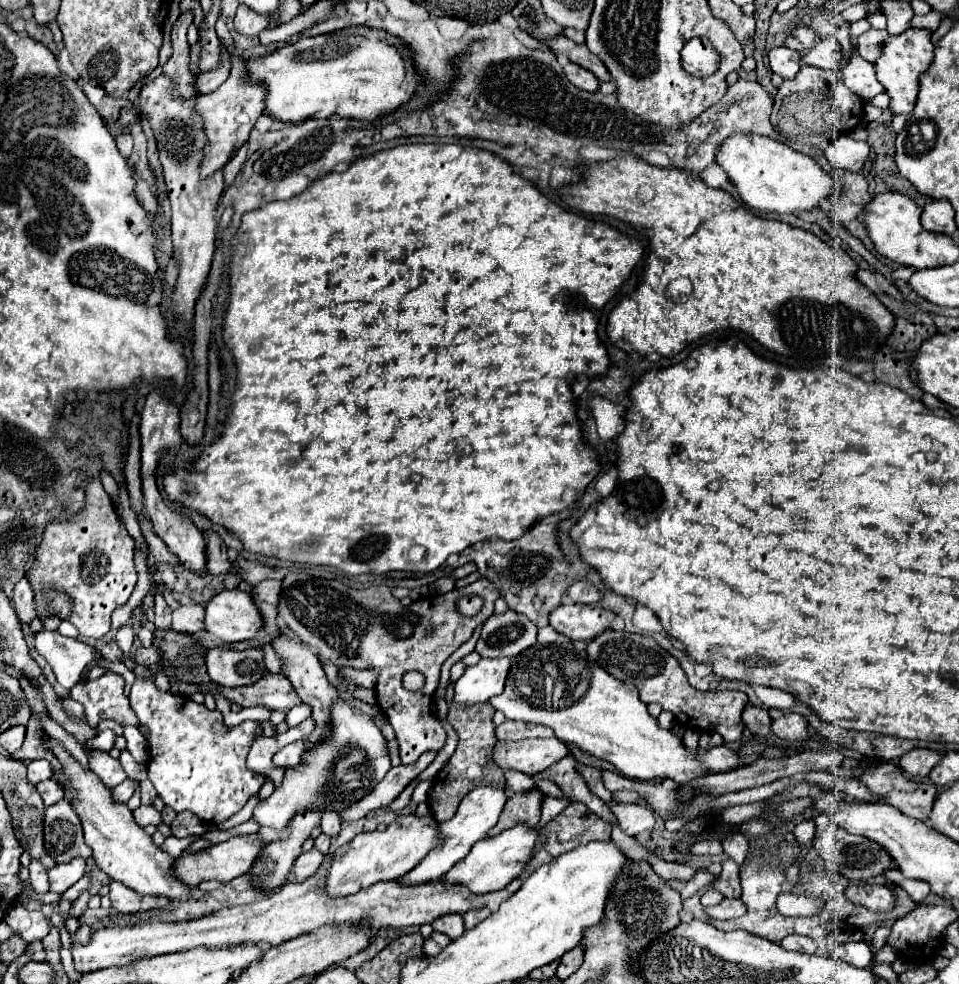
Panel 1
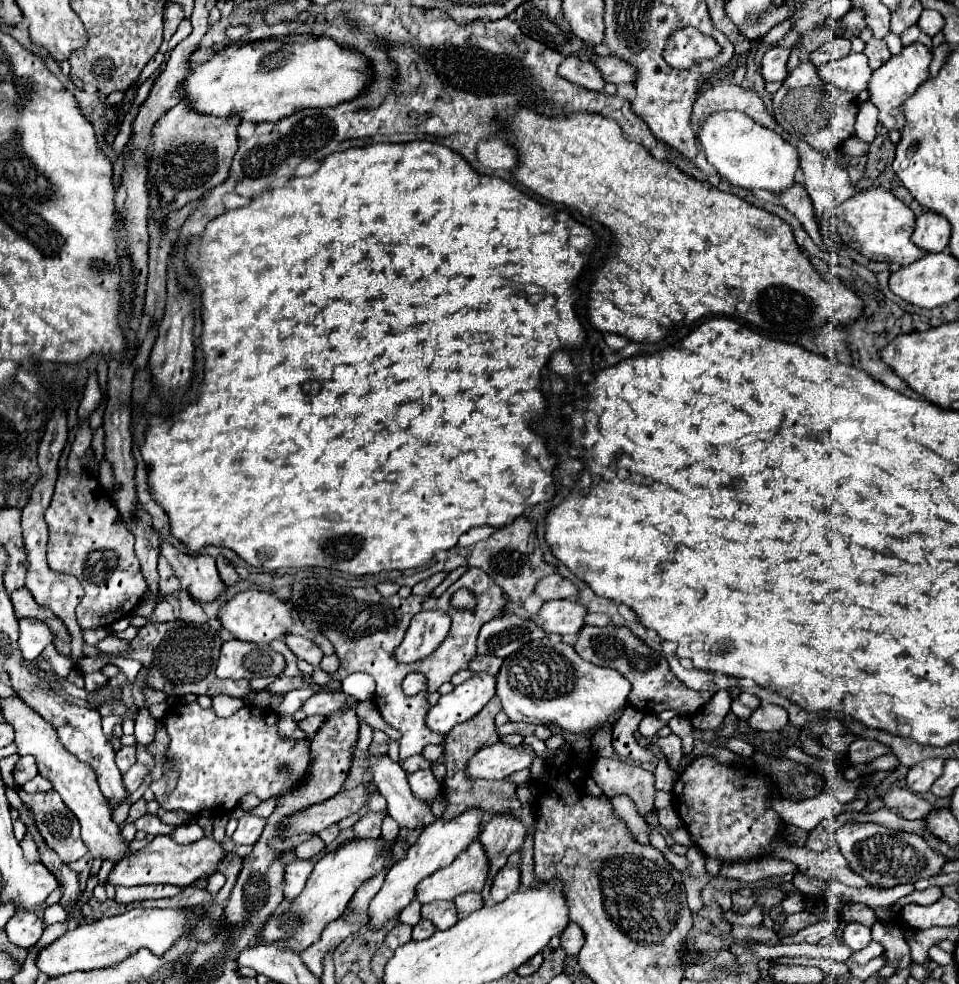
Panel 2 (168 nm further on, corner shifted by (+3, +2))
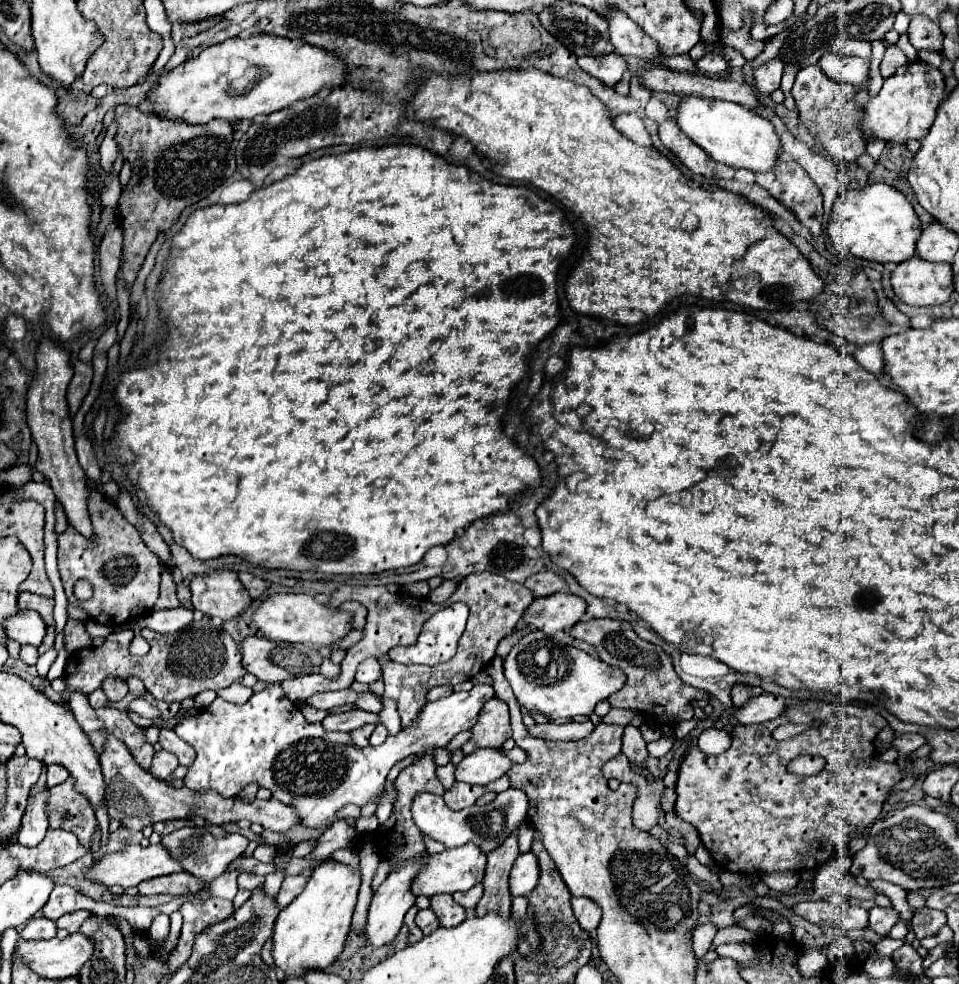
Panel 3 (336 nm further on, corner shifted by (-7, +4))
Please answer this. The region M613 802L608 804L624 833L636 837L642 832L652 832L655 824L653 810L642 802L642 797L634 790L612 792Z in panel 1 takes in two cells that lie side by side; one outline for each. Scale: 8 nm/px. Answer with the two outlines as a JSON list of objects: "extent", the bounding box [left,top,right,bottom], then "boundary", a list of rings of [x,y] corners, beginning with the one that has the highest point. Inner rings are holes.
[{"extent":[612,790,642,803],"boundary":[[[621,790],[612,792],[615,802],[619,803],[636,803],[642,801],[642,797],[634,790]]]},{"extent":[608,801,655,837],"boundary":[[[639,801],[636,803],[608,804],[610,811],[616,817],[618,825],[624,833],[636,837],[642,832],[652,832],[655,824],[653,810],[646,803]]]}]

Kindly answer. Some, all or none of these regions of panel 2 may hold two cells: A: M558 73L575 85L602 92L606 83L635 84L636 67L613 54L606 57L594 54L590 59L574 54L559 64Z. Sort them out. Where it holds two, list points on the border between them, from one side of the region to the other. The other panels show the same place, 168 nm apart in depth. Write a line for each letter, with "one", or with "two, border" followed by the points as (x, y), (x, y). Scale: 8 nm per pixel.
A: two, border (591, 57), (592, 62), (606, 82)

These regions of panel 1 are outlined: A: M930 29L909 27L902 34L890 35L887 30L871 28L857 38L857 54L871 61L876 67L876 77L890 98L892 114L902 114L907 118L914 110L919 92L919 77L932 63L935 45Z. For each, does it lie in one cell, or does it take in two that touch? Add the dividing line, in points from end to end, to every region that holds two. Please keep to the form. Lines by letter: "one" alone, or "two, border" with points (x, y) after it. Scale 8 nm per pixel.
A: two, border (888, 33), (881, 44), (881, 50), (874, 61), (875, 63)

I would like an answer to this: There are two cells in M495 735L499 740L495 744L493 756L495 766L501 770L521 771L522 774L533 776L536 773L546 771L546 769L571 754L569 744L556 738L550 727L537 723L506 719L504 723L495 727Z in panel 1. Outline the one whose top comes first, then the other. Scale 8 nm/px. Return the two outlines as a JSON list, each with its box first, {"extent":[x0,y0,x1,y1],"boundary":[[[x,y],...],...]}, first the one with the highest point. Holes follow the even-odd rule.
[{"extent":[495,719,555,741],"boundary":[[[506,719],[504,723],[495,727],[495,735],[500,741],[555,737],[554,731],[548,726],[509,719]]]},{"extent":[495,737,570,776],"boundary":[[[556,737],[500,741],[495,744],[495,766],[530,776],[542,773],[570,755],[569,744]]]}]

